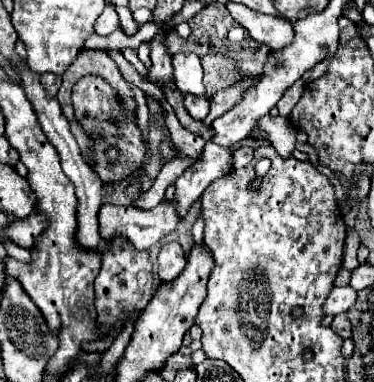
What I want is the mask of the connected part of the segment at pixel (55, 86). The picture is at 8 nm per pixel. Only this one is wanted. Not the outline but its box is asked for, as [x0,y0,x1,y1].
[40,72,60,96]

